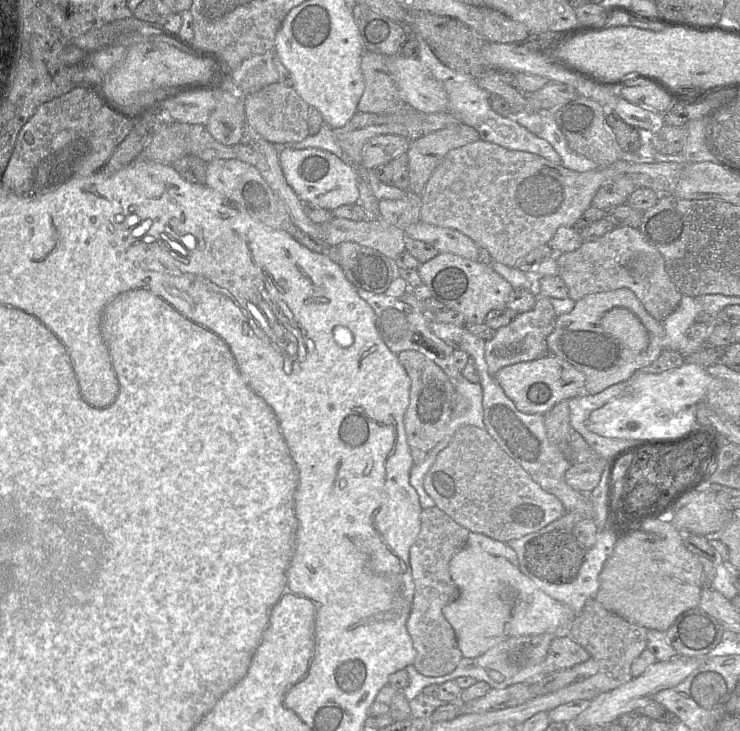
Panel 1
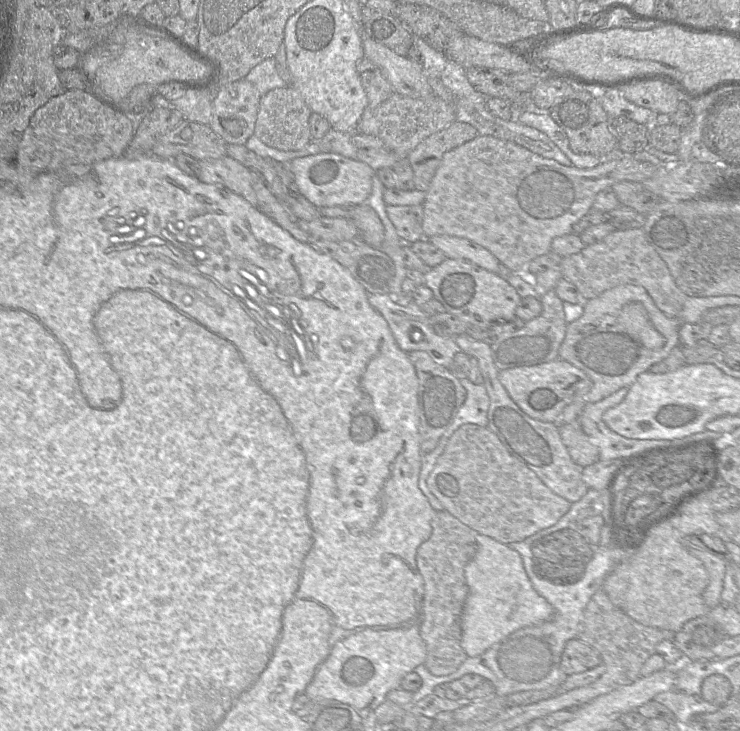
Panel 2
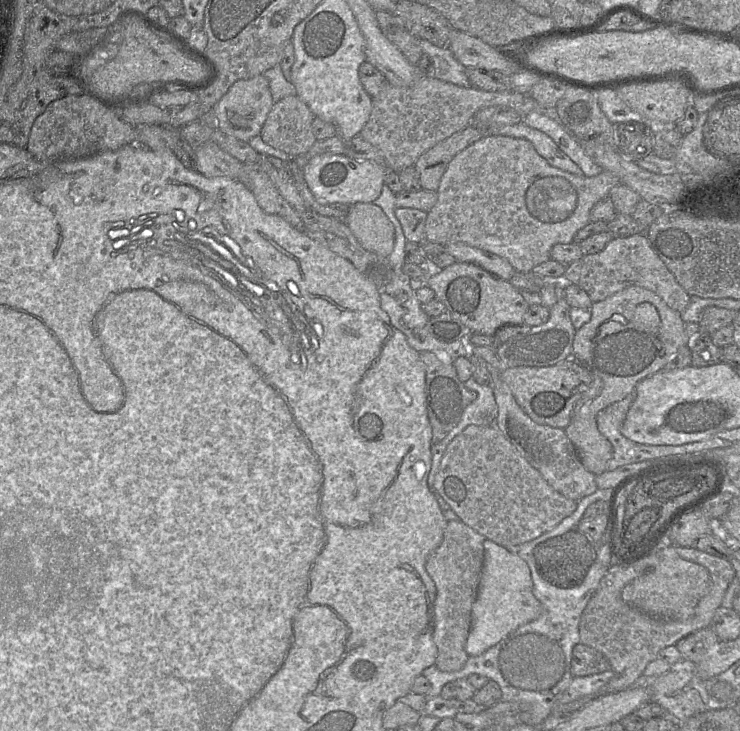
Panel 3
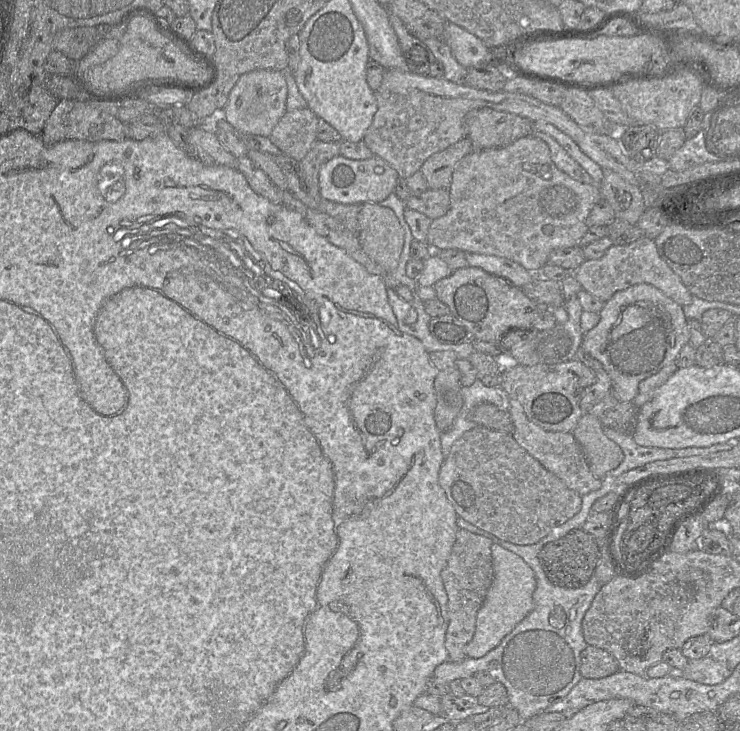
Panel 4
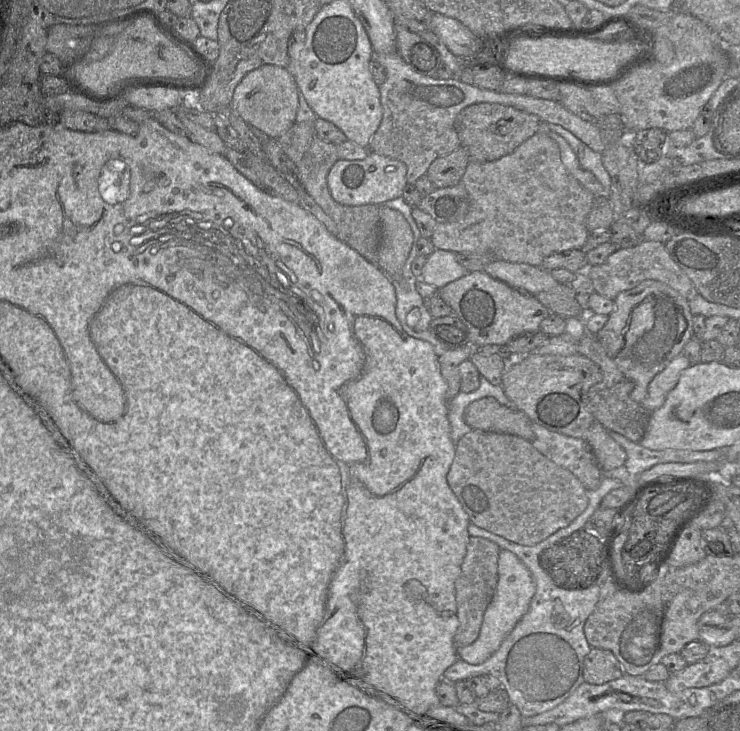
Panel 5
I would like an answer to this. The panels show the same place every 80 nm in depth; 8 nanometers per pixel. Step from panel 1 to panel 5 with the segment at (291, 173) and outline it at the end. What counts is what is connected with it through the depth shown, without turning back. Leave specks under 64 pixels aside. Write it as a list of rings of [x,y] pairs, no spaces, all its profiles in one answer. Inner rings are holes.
[[[369,152],[363,160],[336,161],[327,175],[327,184],[333,199],[342,205],[383,205],[386,201],[402,197],[407,185],[406,173],[404,163]]]

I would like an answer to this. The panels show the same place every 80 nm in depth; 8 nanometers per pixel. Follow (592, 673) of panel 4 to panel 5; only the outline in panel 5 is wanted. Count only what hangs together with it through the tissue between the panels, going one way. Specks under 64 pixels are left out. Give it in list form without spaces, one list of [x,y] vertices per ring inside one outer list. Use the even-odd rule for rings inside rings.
[[[592,648],[584,659],[584,682],[601,685],[624,674],[621,663],[609,650]]]

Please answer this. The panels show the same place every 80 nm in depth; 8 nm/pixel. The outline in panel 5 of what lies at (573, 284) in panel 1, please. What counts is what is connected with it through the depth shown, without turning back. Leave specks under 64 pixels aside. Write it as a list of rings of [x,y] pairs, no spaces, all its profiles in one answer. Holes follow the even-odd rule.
[[[644,239],[634,247],[618,248],[602,264],[588,266],[587,274],[595,292],[614,300],[620,292],[632,289],[644,280],[657,280],[691,301],[698,292],[690,278],[672,260],[664,244]]]

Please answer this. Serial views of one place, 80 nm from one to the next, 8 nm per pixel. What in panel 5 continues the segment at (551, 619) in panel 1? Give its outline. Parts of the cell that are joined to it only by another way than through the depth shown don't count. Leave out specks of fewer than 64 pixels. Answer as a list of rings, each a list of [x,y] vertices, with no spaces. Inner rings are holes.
[[[500,549],[497,587],[485,610],[479,635],[474,642],[458,649],[458,657],[473,664],[485,661],[499,648],[517,622],[528,611],[535,591],[535,583],[524,563],[511,551]]]

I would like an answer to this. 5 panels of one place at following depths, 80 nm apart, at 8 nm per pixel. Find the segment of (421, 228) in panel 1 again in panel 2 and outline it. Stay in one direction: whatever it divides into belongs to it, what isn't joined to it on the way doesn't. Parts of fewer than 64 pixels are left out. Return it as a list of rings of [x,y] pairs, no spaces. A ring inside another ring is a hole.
[[[437,235],[424,239],[443,251],[448,258],[468,260],[504,277],[511,273],[489,250],[469,239],[448,235]]]

